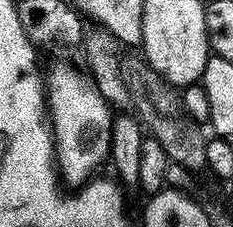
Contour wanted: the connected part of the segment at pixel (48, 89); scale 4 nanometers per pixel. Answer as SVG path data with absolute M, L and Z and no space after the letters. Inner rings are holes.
M55 65L45 73L45 100L49 110L49 125L53 130L55 142L55 159L57 172L68 186L82 187L96 176L98 167L102 161L108 160L111 151L111 123L113 120L112 106L108 100L99 93L99 89L90 76L86 77L79 69L71 65Z

